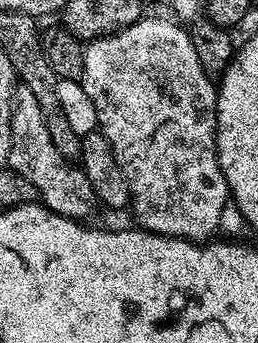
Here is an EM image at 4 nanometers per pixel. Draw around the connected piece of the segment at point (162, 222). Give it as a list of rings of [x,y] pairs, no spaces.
[[[142,17],[135,25],[116,31],[113,35],[88,40],[84,48],[83,69],[79,73],[79,82],[83,89],[87,89],[87,97],[95,101],[97,126],[107,137],[113,150],[113,160],[121,166],[121,172],[129,186],[131,212],[133,211],[134,217],[137,218],[136,226],[142,231],[153,231],[156,235],[170,235],[176,239],[189,239],[192,243],[212,240],[219,231],[219,213],[223,213],[225,204],[230,202],[231,196],[217,156],[217,88],[214,80],[210,79],[209,74],[203,69],[203,65],[199,65],[199,53],[195,53],[195,45],[188,30],[180,22],[169,17],[166,19]]]

